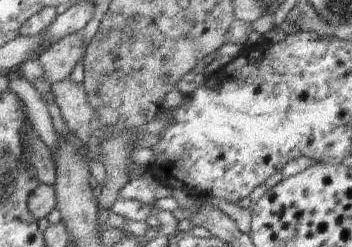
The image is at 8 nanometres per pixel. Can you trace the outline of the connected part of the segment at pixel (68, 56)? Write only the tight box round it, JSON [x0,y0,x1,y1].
[37,32,84,84]

